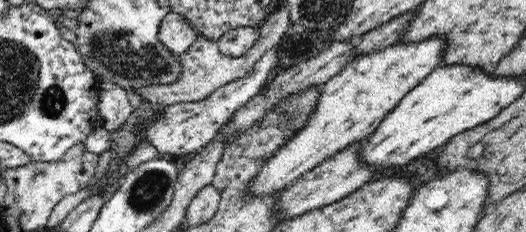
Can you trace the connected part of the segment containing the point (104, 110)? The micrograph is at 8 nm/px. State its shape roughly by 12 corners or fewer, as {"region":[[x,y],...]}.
{"region":[[100,83],[99,116],[110,132],[134,112],[127,91]]}

